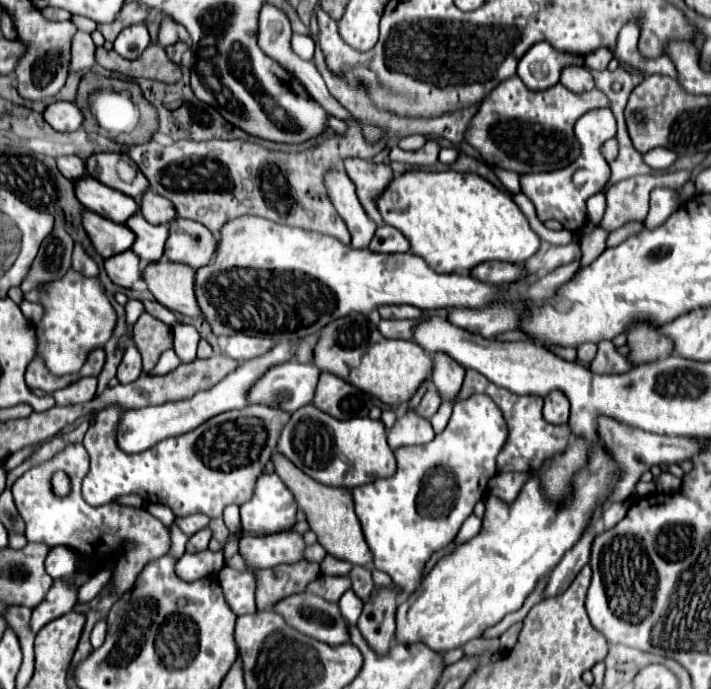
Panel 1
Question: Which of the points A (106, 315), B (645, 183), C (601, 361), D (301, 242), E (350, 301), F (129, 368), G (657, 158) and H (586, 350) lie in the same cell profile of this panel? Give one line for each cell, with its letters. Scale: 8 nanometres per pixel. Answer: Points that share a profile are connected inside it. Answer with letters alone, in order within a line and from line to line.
A
B
C
D E
F
G
H

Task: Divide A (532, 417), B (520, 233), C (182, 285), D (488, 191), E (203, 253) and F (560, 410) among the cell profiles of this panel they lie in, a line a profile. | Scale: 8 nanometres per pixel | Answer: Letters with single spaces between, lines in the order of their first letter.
A
B D
C
E
F

